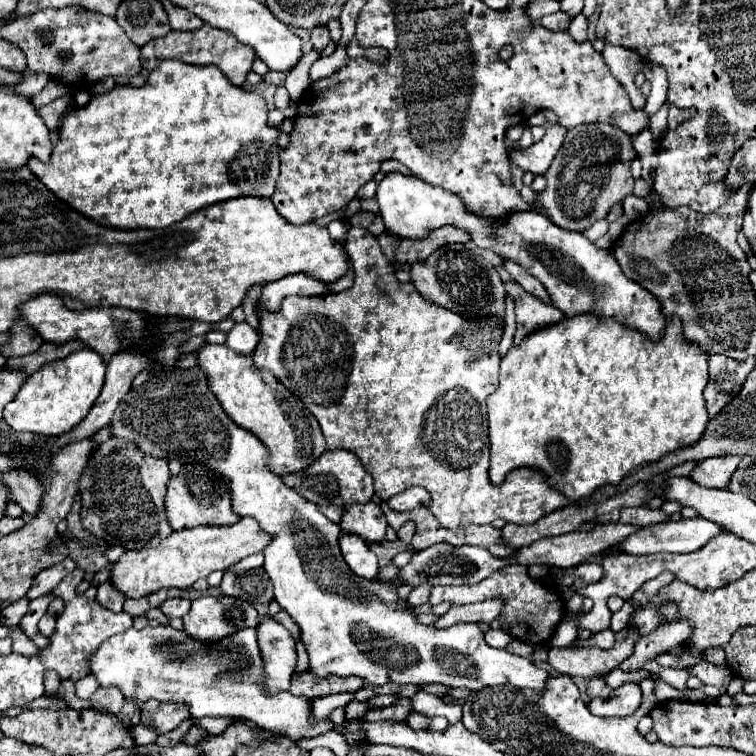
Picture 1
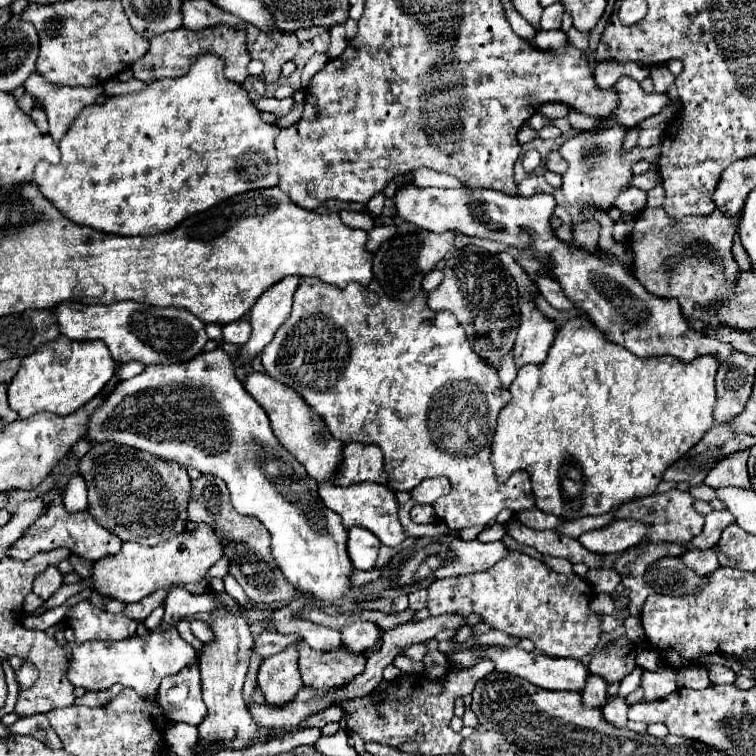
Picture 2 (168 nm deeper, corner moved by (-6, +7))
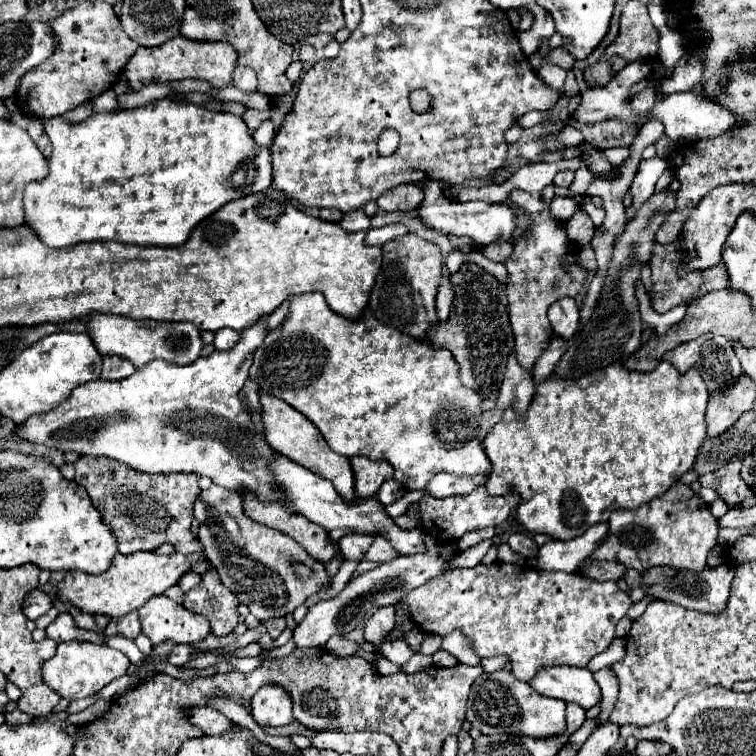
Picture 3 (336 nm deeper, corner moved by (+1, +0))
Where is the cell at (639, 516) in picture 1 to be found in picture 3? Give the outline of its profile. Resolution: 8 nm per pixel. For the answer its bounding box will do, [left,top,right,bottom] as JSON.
[590,483,718,571]

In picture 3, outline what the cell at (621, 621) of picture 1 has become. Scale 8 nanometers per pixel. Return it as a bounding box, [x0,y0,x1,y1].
[642,563,736,613]

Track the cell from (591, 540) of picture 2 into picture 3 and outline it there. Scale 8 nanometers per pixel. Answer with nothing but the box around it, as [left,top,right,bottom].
[534,523,608,571]

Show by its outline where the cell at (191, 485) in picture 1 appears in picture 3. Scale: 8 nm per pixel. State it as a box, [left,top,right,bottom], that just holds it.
[194,485,332,621]

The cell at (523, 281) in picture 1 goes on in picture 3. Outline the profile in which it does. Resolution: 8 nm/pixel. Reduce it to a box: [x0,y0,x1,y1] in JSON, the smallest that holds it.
[548,299,580,339]

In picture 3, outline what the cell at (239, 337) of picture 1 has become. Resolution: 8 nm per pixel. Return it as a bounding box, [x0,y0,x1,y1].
[214,329,240,351]

